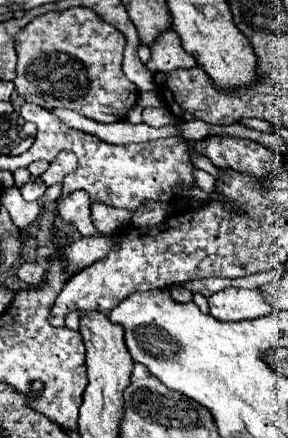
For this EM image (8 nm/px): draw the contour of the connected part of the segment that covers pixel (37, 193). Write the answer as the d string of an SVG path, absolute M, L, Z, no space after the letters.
M31 176L31 180L29 180L25 186L21 186L19 190L21 190L21 194L23 194L23 198L25 198L27 202L37 202L39 198L43 198L47 186L43 184L41 176Z

